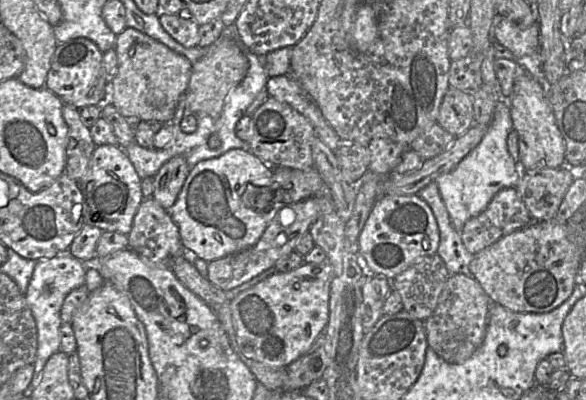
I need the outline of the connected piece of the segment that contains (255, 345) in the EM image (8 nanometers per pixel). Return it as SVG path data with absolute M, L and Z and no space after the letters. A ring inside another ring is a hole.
M326 259L319 264L303 263L290 272L275 272L255 286L230 300L229 307L240 350L250 345L253 359L271 368L286 368L307 352L316 338L324 333L329 319L330 288L334 277L331 263Z

